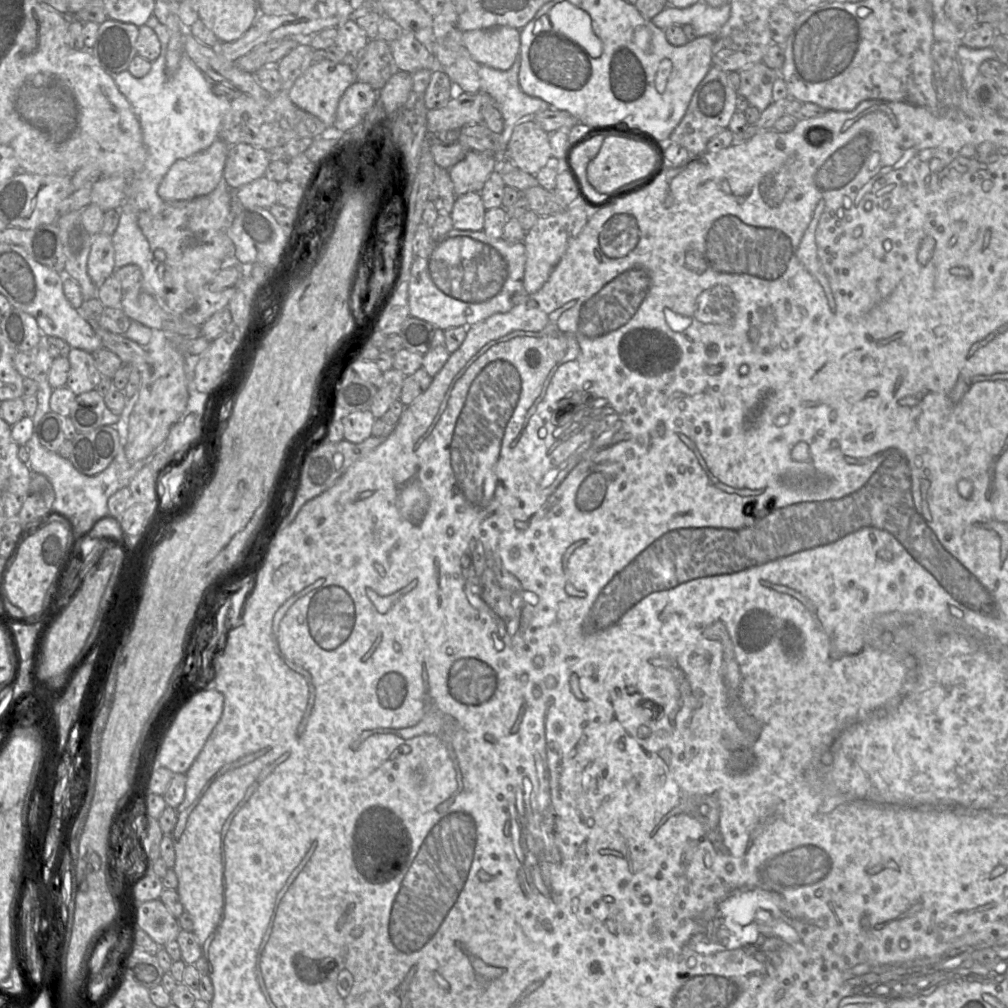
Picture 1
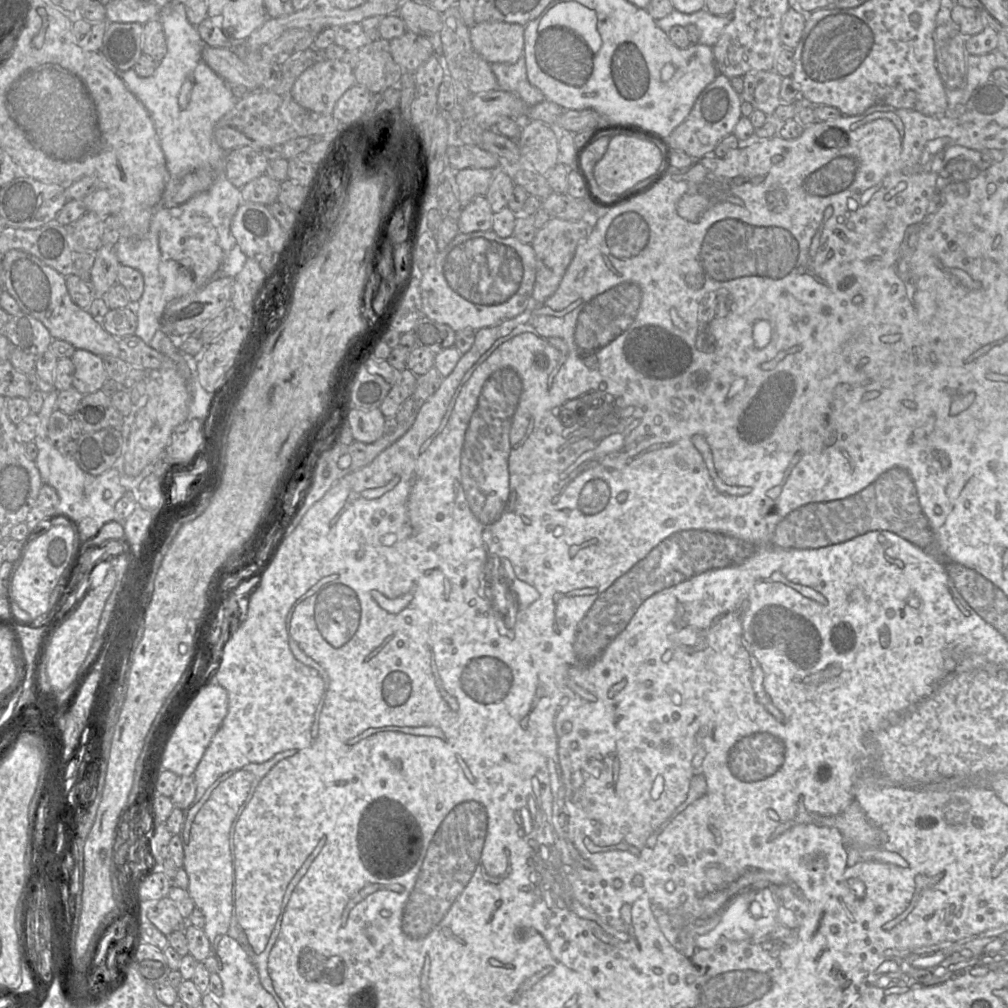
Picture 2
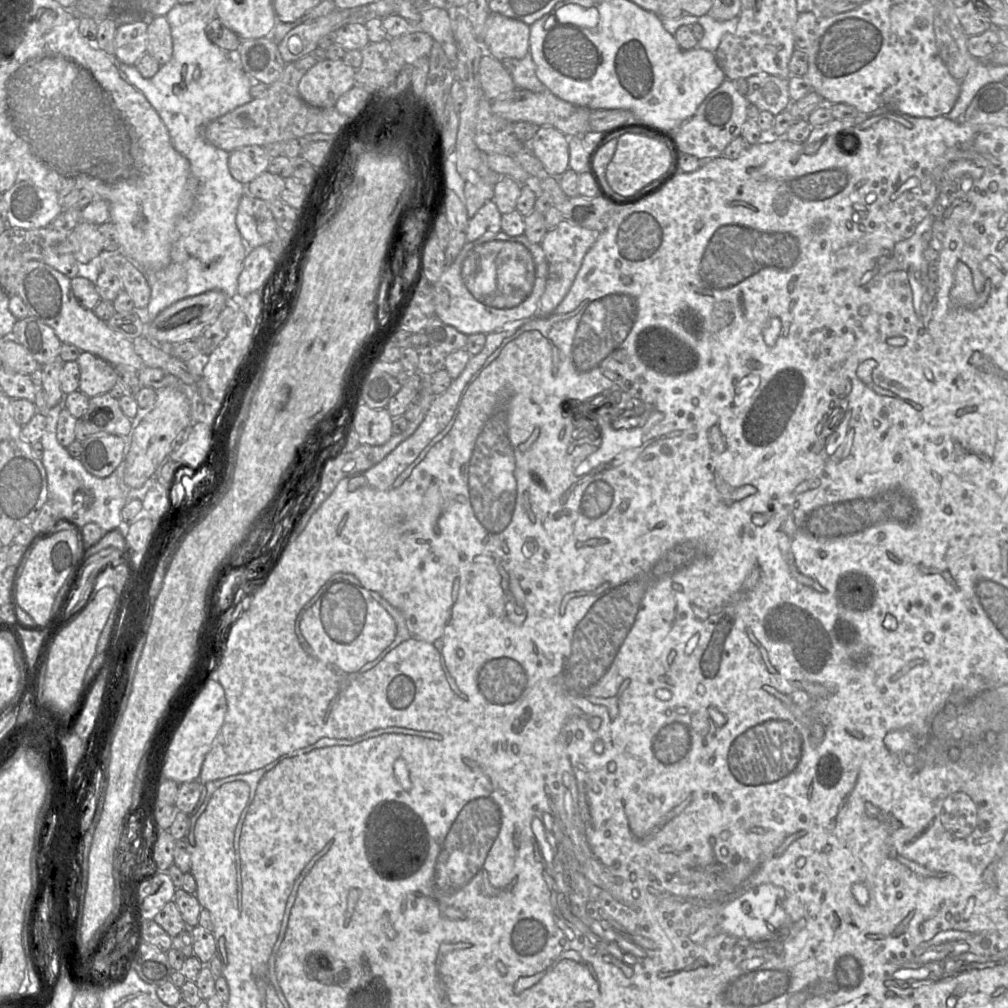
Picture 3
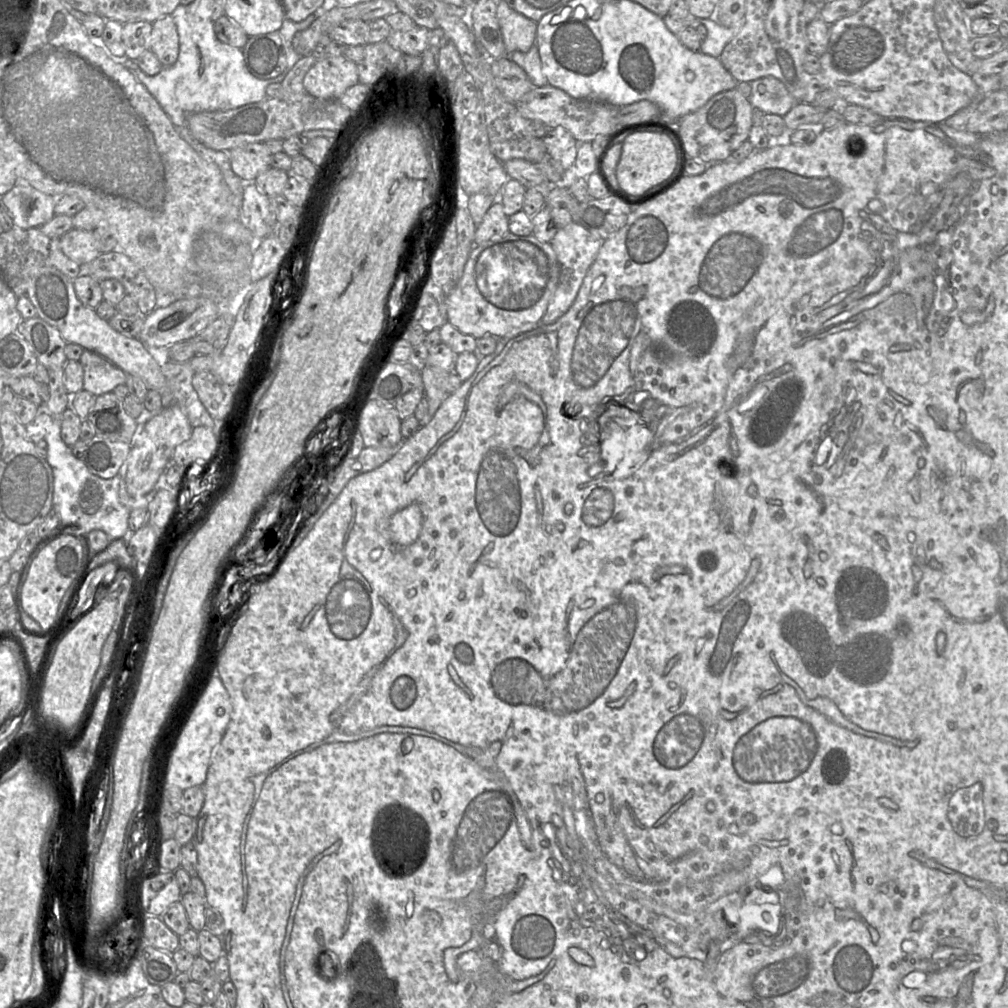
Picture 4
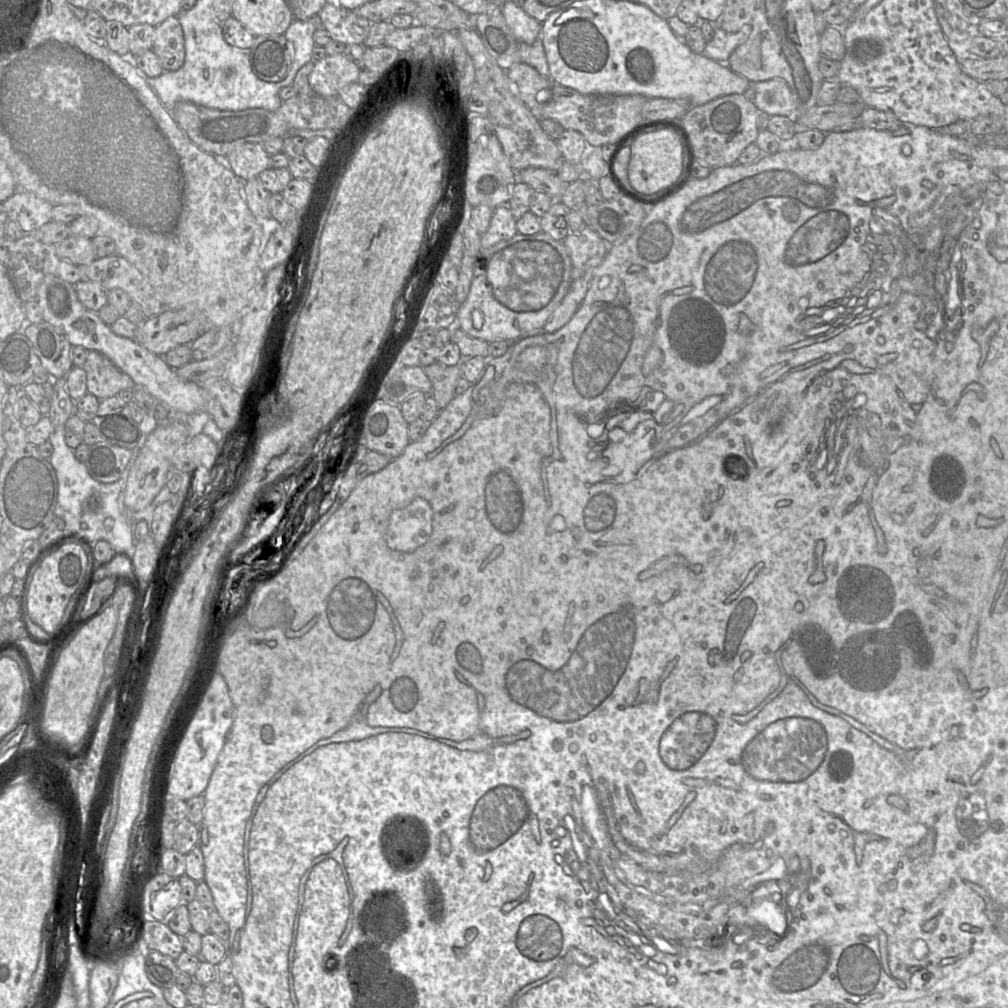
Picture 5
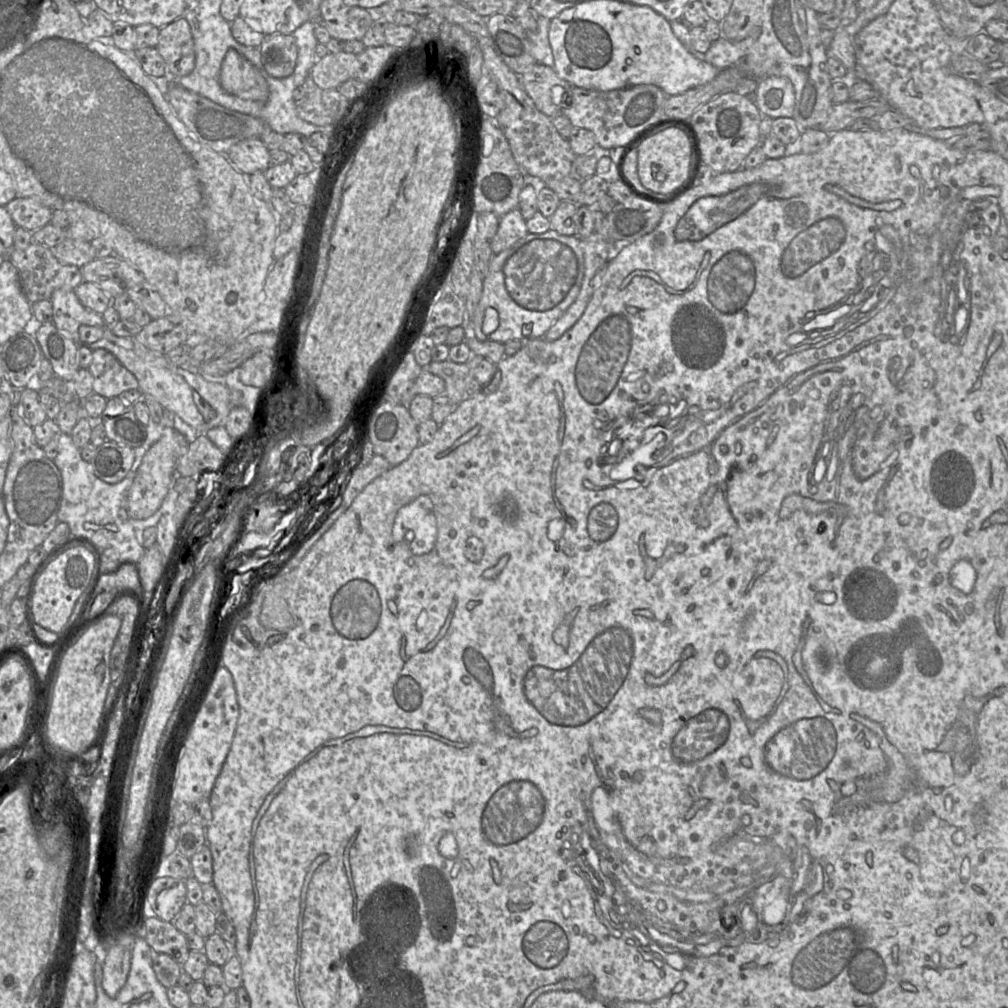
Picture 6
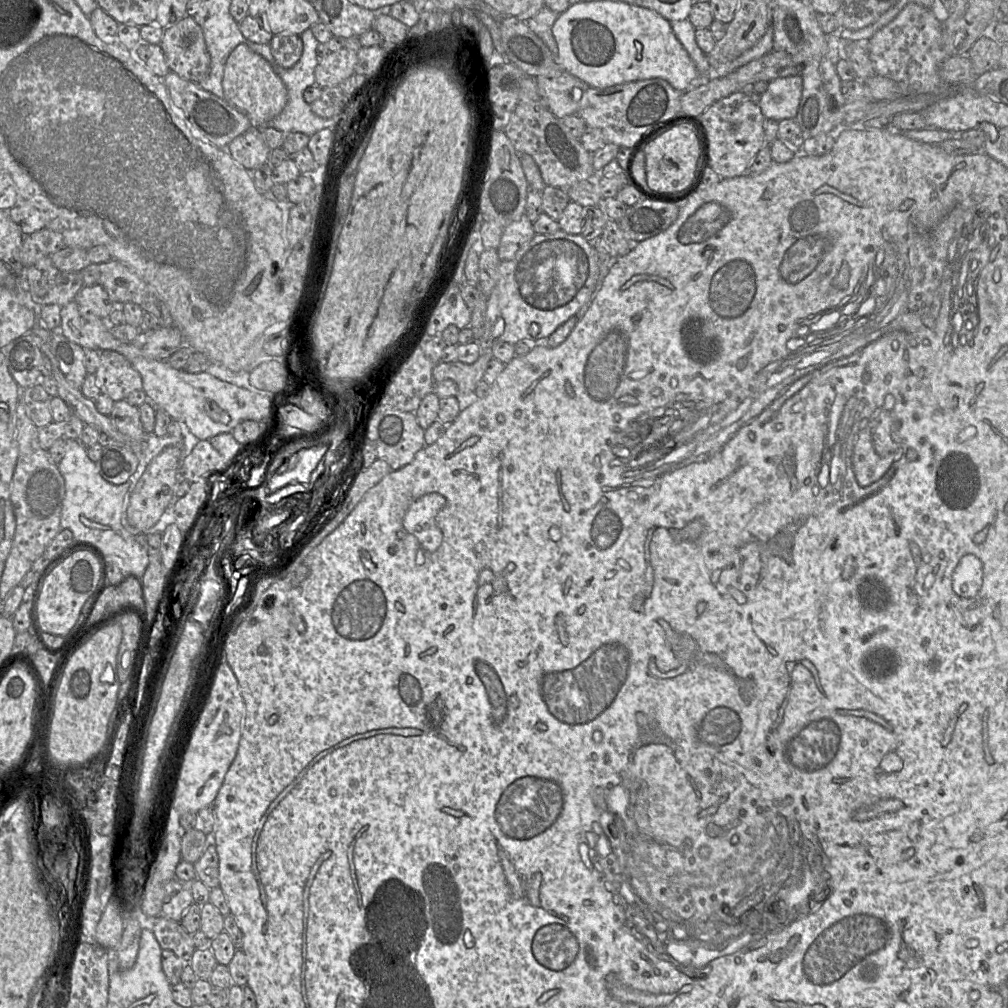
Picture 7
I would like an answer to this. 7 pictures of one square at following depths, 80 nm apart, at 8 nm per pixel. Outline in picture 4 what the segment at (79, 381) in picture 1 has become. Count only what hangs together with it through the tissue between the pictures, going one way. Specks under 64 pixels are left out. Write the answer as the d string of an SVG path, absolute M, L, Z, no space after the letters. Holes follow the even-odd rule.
M84 349L79 362L83 367L83 389L95 396L125 384L127 373L96 352Z

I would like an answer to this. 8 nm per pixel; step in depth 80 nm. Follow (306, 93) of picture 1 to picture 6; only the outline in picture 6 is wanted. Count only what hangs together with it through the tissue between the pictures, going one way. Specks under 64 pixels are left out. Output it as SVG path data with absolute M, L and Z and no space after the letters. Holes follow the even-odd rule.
M345 51L328 53L313 65L310 76L321 89L337 89L345 81L356 78L357 55Z

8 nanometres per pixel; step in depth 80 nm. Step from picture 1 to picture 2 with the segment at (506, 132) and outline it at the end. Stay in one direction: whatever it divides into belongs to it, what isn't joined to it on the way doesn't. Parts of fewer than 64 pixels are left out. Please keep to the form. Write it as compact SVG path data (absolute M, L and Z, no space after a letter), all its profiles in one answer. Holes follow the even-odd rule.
M524 54L514 64L492 63L490 67L497 79L498 89L515 94L528 106L546 100L543 93L527 78Z

